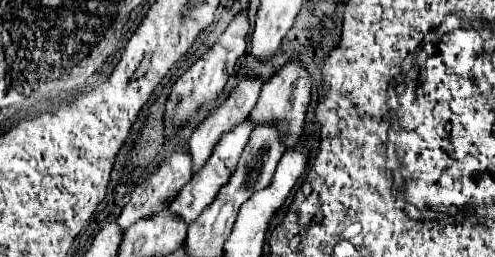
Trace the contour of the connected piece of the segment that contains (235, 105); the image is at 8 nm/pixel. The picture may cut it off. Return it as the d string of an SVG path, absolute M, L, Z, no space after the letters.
M260 80L240 82L238 88L226 100L222 100L222 104L216 110L212 110L212 114L198 128L194 128L190 138L192 174L204 168L220 138L232 132L238 124L242 124L244 118L248 118L250 110L258 102L260 88L262 88Z

